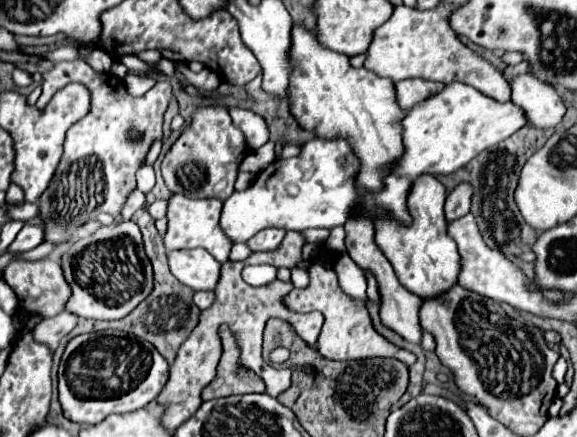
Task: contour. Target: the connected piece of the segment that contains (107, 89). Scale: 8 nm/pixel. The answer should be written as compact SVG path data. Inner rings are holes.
M80 47L80 59L58 63L54 69L46 71L42 95L36 101L36 107L42 109L48 95L54 95L68 83L82 83L92 95L92 111L72 125L64 141L64 155L56 175L40 197L40 217L46 221L46 241L50 243L66 241L76 227L94 219L98 211L122 211L128 195L136 189L136 171L144 165L146 153L154 141L164 137L164 113L172 97L170 83L158 81L146 95L132 97L122 79L96 73L84 63L82 57L90 51L92 47ZM130 127L144 133L138 145L126 143Z

